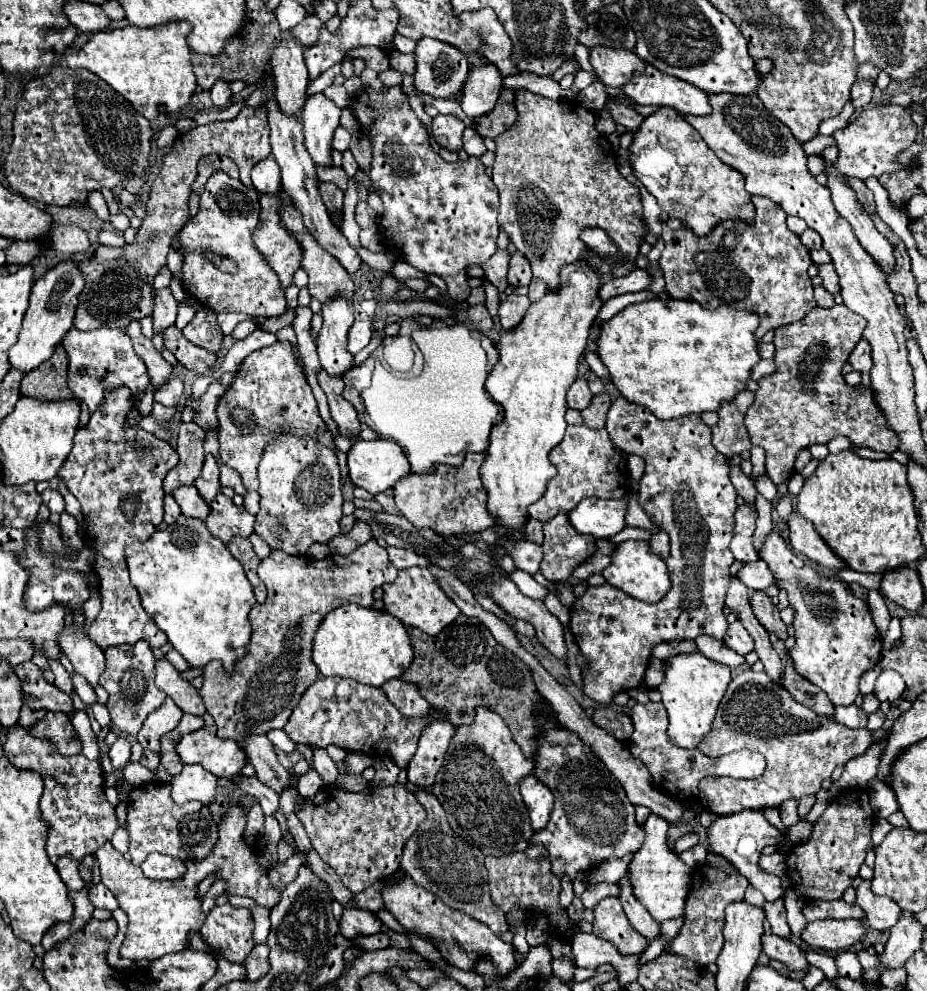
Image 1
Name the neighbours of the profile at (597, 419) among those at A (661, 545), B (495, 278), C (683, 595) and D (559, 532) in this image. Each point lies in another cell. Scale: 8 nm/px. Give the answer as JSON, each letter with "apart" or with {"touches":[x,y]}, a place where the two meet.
{"A":"apart","B":"apart","C":{"touches":[606,415]},"D":"apart"}

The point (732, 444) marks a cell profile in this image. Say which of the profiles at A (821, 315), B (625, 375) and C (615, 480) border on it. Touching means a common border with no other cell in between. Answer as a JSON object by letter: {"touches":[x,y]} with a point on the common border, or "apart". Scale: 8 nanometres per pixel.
{"A":{"touches":[744,422]},"B":{"touches":[731,400]},"C":"apart"}

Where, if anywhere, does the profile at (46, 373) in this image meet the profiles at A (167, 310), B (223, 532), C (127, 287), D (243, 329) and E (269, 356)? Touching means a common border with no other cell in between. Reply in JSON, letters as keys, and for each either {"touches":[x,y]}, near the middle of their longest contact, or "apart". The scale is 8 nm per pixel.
{"A":"apart","B":"apart","C":"apart","D":"apart","E":"apart"}

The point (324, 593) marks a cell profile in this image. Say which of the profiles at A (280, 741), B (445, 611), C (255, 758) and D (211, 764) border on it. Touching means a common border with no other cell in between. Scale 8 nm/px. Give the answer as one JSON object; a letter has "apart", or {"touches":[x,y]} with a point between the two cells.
{"A":{"touches":[273,729]},"B":{"touches":[393,581]},"C":{"touches":[253,734]},"D":{"touches":[227,737]}}

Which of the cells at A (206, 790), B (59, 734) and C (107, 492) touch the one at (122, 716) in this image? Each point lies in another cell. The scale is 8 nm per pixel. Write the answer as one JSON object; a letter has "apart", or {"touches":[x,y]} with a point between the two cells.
{"A":"apart","B":"apart","C":{"touches":[130,644]}}

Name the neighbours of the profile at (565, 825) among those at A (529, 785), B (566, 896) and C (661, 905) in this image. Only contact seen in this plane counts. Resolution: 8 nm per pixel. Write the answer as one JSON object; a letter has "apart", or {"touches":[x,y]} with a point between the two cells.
{"A":{"touches":[552,797]},"B":{"touches":[568,878]},"C":{"touches":[642,842]}}

